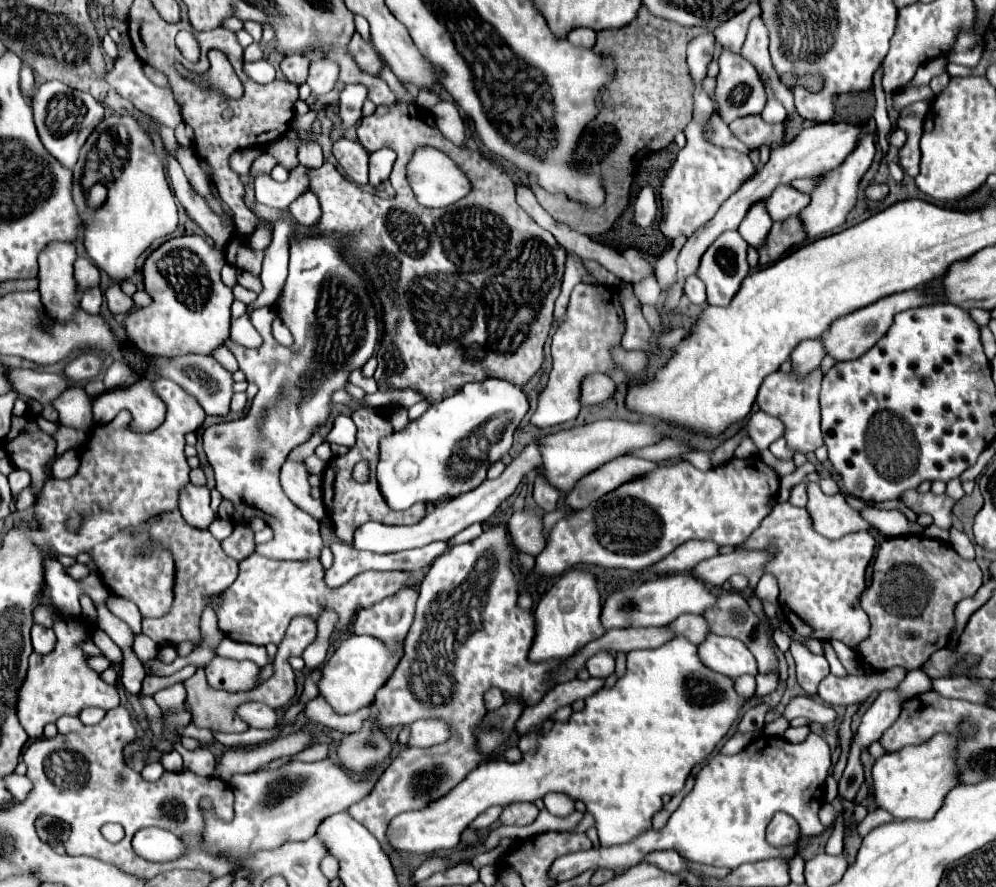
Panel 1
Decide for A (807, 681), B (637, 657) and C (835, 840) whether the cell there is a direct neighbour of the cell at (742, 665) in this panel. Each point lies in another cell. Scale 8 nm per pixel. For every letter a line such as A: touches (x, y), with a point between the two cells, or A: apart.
A: apart
B: touches (710, 667)
C: apart

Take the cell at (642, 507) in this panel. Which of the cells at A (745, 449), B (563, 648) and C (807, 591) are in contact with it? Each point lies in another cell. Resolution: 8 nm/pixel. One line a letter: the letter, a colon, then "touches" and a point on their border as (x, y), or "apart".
A: touches (746, 458)
B: touches (566, 570)
C: touches (757, 526)

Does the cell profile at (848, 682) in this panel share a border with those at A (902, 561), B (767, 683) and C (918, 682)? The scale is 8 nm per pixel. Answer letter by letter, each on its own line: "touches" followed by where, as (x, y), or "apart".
A: touches (891, 669)
B: apart
C: touches (901, 680)

